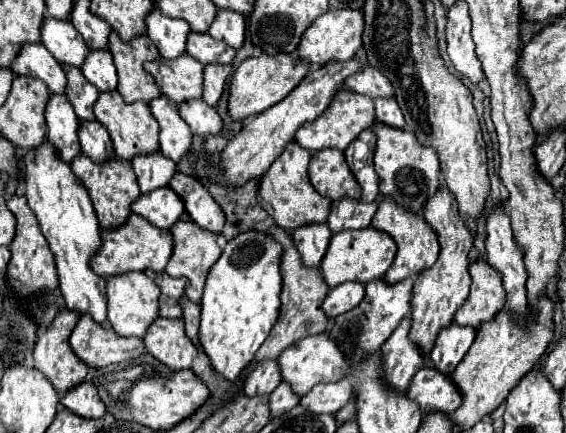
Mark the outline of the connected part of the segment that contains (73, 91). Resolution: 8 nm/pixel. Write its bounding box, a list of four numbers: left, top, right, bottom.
[61,64,99,118]

